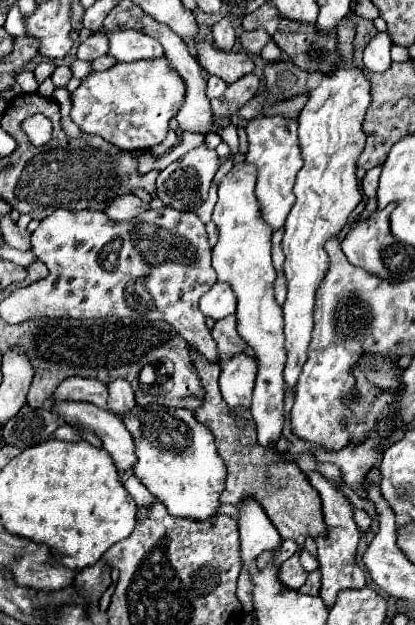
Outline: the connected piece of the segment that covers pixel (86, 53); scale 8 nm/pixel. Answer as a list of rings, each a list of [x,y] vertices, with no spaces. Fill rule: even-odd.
[[[102,31],[92,33],[86,41],[82,41],[78,45],[78,59],[82,59],[82,61],[92,61],[106,53],[108,53],[108,39]]]

